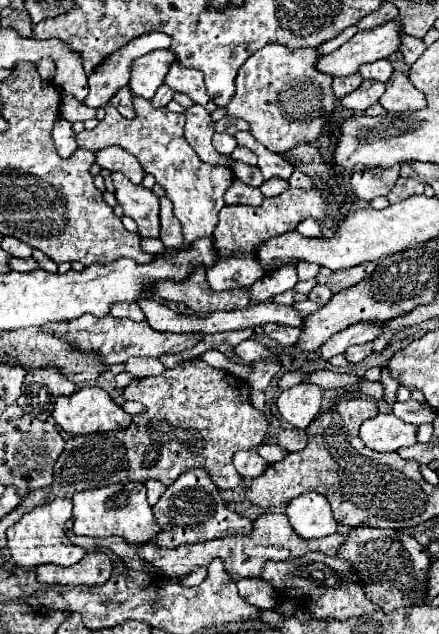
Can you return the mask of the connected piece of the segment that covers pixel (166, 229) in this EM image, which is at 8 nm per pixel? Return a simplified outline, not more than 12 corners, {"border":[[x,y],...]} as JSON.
{"border":[[160,198],[160,240],[166,248],[182,248],[180,224],[172,202]]}

